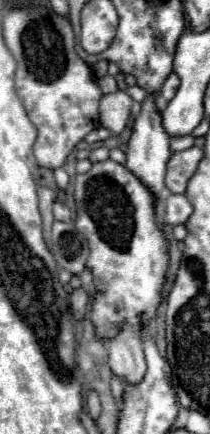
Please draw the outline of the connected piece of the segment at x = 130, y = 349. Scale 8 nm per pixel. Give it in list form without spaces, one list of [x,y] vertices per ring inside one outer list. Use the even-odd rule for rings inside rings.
[[[123,327],[123,331],[107,343],[109,365],[115,377],[121,379],[123,385],[137,385],[141,377],[145,377],[145,357],[139,335],[131,327]]]

